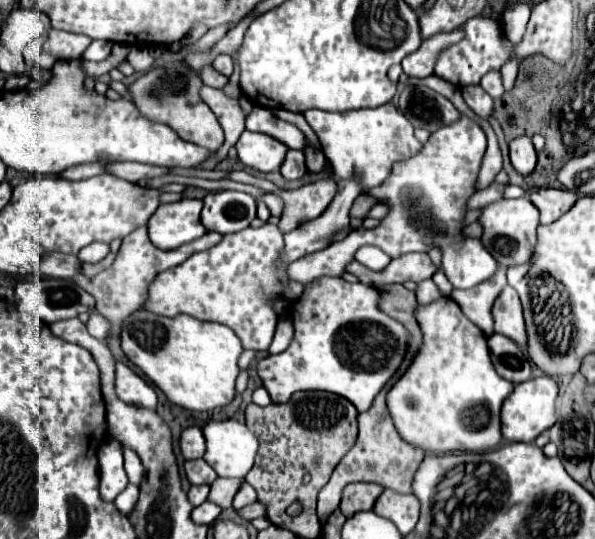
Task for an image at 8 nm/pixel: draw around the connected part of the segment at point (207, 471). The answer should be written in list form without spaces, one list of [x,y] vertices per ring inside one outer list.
[[[190,460],[184,464],[184,470],[190,484],[212,484],[218,478],[214,468],[206,460]]]

